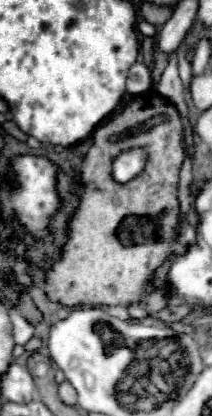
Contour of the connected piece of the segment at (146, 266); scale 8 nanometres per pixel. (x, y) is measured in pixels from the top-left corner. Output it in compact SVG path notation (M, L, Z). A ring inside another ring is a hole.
M154 91L134 97L130 105L94 131L94 145L82 159L72 189L80 205L68 221L64 253L44 269L46 295L50 301L68 307L128 307L132 303L142 303L142 299L152 291L154 269L170 253L178 255L186 251L186 245L178 243L174 231L178 217L178 147L178 111ZM136 145L150 151L150 163L134 183L122 187L110 179L110 163L118 153Z

